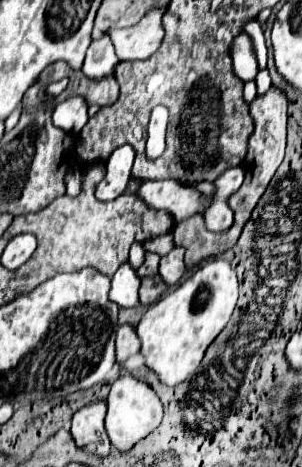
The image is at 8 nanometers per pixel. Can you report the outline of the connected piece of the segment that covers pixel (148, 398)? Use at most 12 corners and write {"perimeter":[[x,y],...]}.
{"perimeter":[[121,375],[107,395],[105,429],[119,451],[163,417],[151,385]]}

